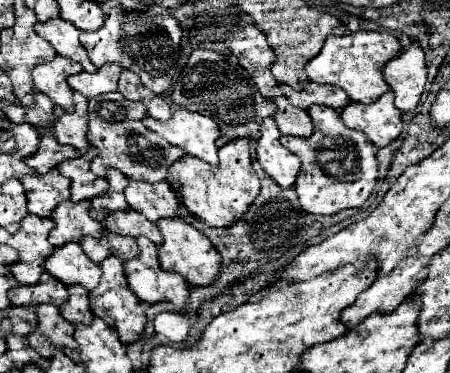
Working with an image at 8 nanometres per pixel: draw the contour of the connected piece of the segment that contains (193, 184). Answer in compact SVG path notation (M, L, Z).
M233 139L219 149L219 165L209 165L197 157L181 157L167 169L167 181L175 189L183 205L211 227L227 227L235 223L259 195L259 177L251 167L251 151L247 139Z

